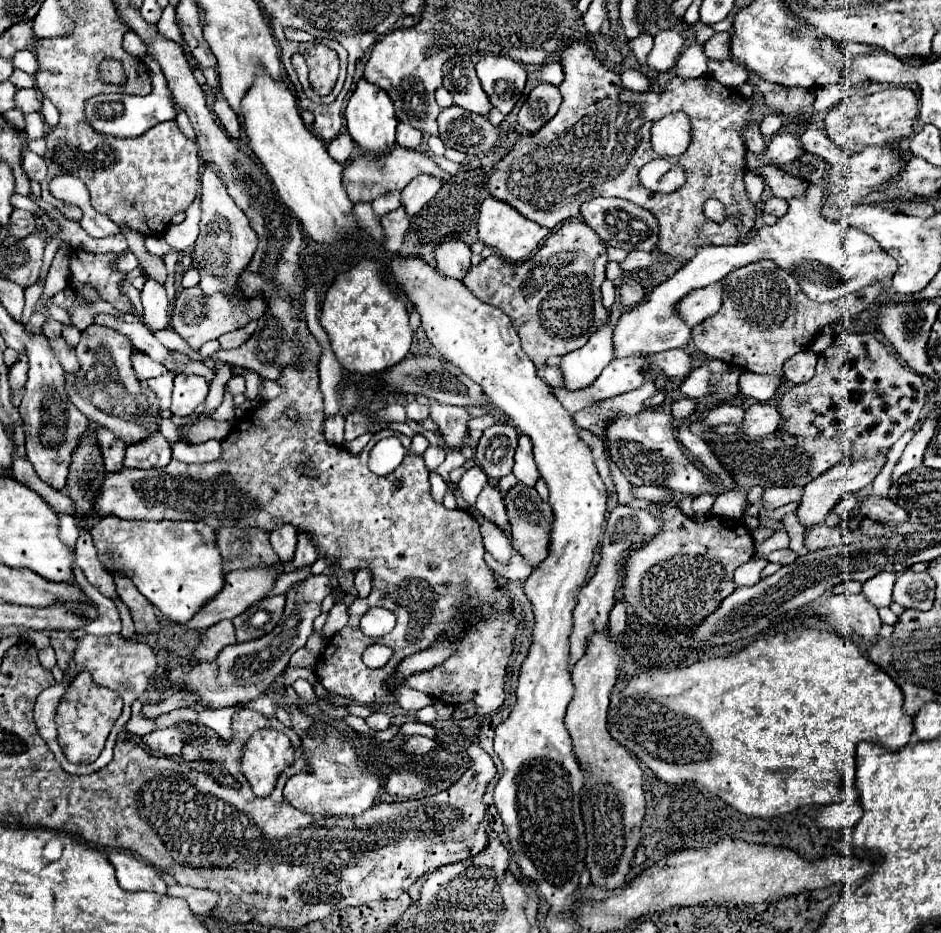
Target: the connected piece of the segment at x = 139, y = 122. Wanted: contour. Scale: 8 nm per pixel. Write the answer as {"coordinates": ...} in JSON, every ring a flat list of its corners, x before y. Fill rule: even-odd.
{"coordinates":[[145,57,143,61,152,80,153,89,149,95,133,97,133,95,125,95,125,93,113,93,113,95,97,95,87,101,85,117,97,133,107,133,113,137,139,137,147,129,151,129,153,125,163,123,163,121,171,121,177,117,177,107,175,107,173,95,167,87,167,79,165,79,159,63,153,57,151,59]]}

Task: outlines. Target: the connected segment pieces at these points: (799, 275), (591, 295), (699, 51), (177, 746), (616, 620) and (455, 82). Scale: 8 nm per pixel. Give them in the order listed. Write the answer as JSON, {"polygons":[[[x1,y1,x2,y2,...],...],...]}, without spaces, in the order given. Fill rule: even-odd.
{"polygons":[[[811,185,805,197,799,199,791,199,789,201,789,213,781,219,777,219,775,225,763,225,761,229,755,231,753,237,749,237,745,243,737,243,737,245,703,245,697,249,697,255,685,265,681,267,671,279,667,279,665,283,657,285,651,295,647,295,647,299,643,303,639,303,637,307,625,311,615,327,615,335,613,335,613,343,615,343,615,359,621,357,631,357,631,355,649,355,649,353,661,353,667,349,677,349,677,347,685,347,689,337,691,337,691,327,687,327,681,317,675,313,675,305,681,301,681,297,685,297,691,289,699,289,711,283,721,281,727,273,749,265,751,261,759,261,759,259,771,259,773,263,777,263,783,271,791,273,797,281,801,291,817,303,823,301,835,301,843,295,855,293,867,285,873,283,881,283,883,287,891,287,891,279,897,271,897,261,887,255,881,245,867,233,863,233,861,229,851,227,847,221,829,221,823,217,821,213,821,185]],[[579,219,565,221,559,229,555,229,543,247,521,263,509,263,501,255,491,255,483,259,479,265,473,265,463,283,485,303,503,309,509,315,515,331,521,337,521,347,525,355,541,369,545,359,551,355,567,355,579,347,583,347,589,337,609,321,609,311,601,303,601,283,605,281,605,265,609,263,603,241,595,237,595,233]],[[695,41,677,59,675,73,681,79,697,79,699,75,707,75,707,56,704,53,703,45]],[[167,727,167,729,161,729,161,731,151,731,151,733,143,735,141,741,147,749,161,751,167,757,179,755,181,747,185,745,185,739,183,739,179,727]],[[615,603,615,607,609,613,609,637,615,639,619,633,625,631,625,621,627,621,627,613,625,613,625,603]],[[451,59,443,65,443,87,451,91,455,105,469,113,487,117,491,103,483,91,471,59]]]}

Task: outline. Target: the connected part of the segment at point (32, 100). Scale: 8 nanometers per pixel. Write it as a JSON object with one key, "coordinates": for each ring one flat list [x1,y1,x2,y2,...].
{"coordinates":[[19,89,15,95,15,109,23,113,33,113,39,111,41,107,41,97,37,95,35,89]]}

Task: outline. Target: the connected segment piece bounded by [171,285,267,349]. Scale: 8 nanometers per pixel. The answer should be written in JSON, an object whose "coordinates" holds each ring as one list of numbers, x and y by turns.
{"coordinates":[[199,285,191,287,191,289,183,289,175,301,173,307,173,315,171,315,171,327,173,331,177,331,193,349,199,349,205,341,211,339,219,339,223,333,235,331,245,327,249,321,259,319,261,315,265,315,267,311,267,301,263,295,255,295,255,297,243,297,239,301,235,301,233,297,225,295,225,293,215,293,215,295,205,295]]}

